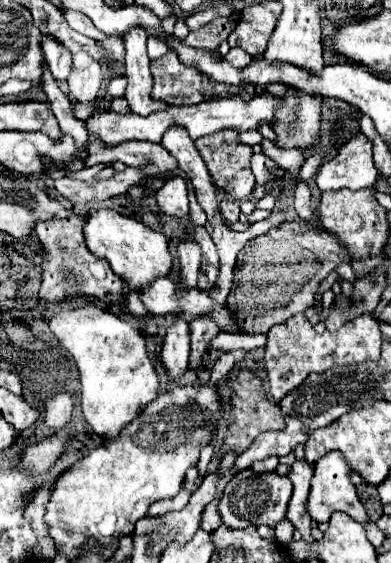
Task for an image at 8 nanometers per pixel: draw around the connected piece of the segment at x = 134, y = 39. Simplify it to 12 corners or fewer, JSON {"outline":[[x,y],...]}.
{"outline":[[144,27],[124,33],[126,101],[138,115],[166,109],[152,101]]}

